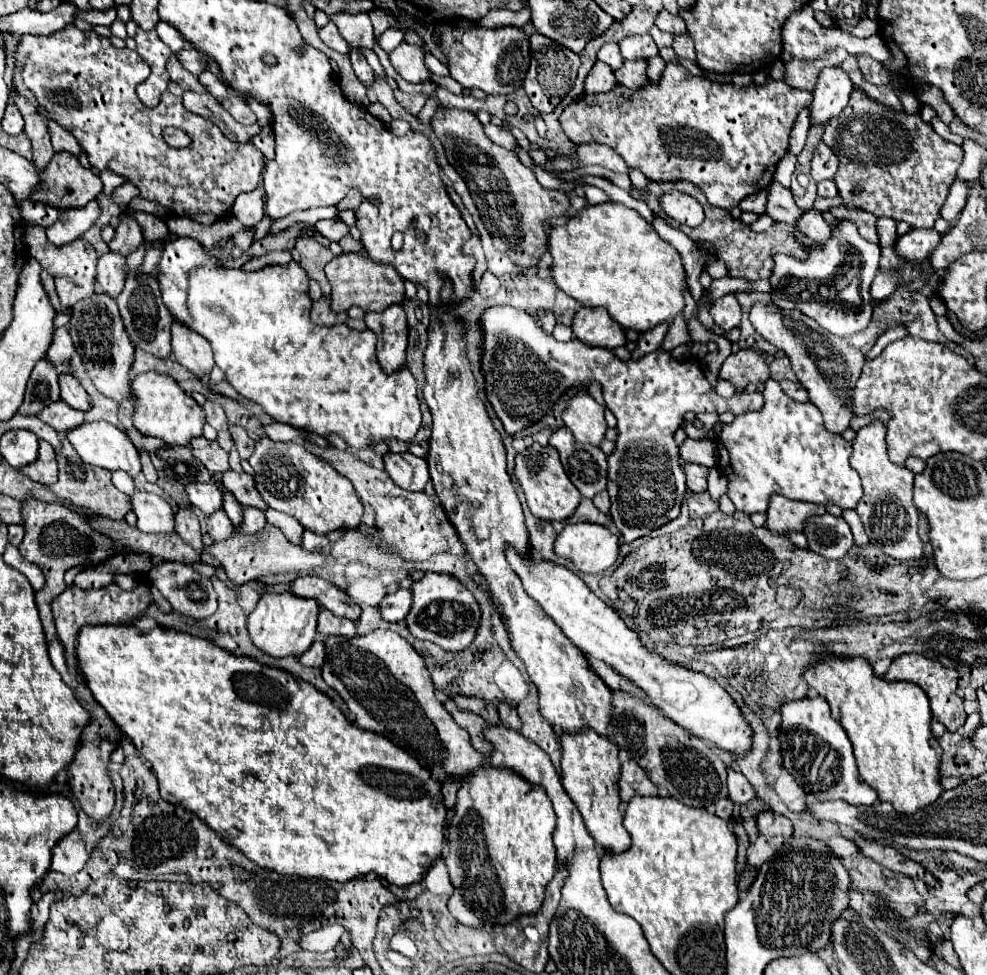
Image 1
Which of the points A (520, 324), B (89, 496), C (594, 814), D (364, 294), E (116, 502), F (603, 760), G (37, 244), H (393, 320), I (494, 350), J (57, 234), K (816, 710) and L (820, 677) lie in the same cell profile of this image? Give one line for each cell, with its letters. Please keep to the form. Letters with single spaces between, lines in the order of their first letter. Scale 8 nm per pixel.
A I
B E
C F
D
G
H
J
K
L

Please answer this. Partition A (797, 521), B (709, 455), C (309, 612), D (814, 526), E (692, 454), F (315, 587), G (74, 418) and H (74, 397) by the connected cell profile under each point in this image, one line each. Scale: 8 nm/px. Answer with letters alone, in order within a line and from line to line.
A
B E
C
D
F
G
H

